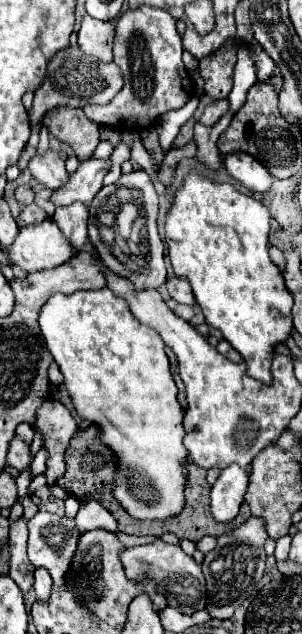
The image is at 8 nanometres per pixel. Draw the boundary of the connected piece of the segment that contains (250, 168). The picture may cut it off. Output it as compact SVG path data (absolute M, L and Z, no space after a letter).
M239 150L229 152L223 156L223 164L225 164L225 170L235 180L239 180L247 190L267 192L271 188L273 176L269 176L265 166L257 162L253 156L249 156L247 152L239 152Z

